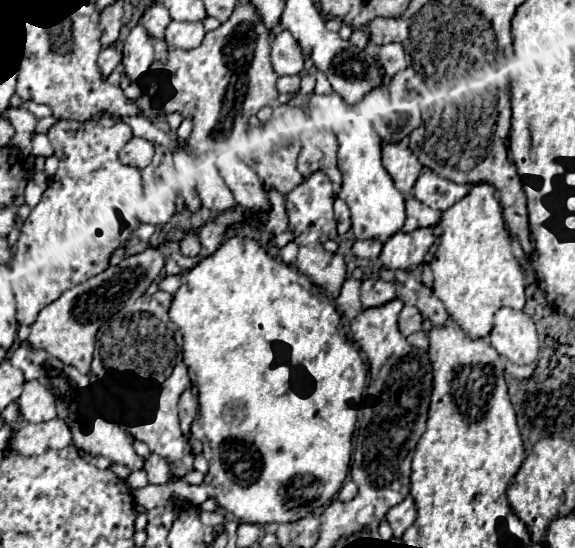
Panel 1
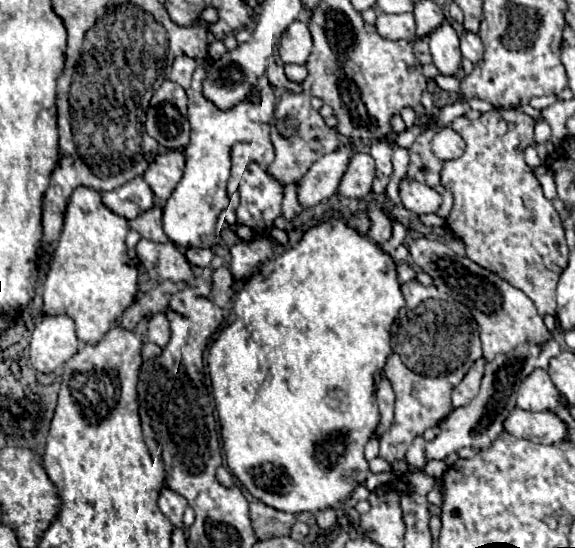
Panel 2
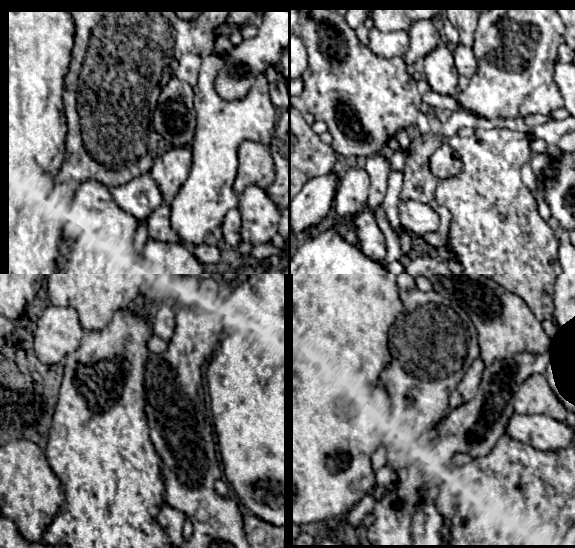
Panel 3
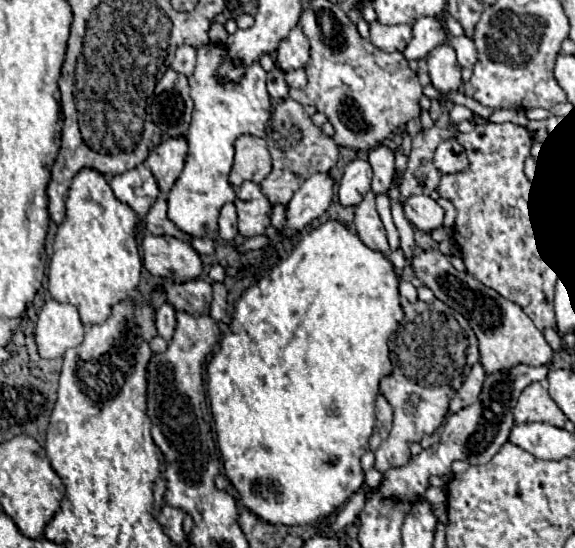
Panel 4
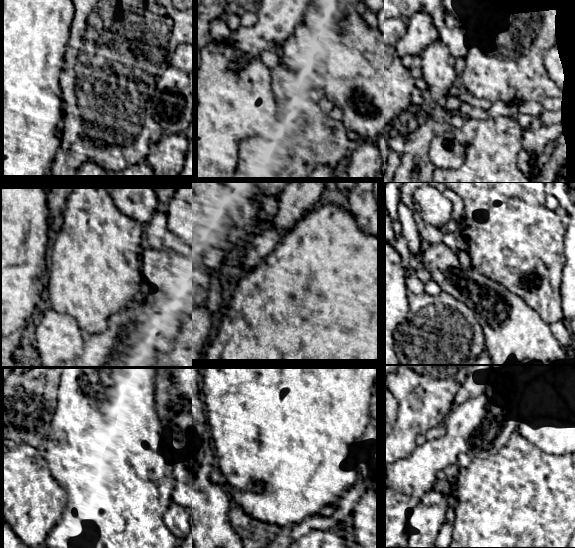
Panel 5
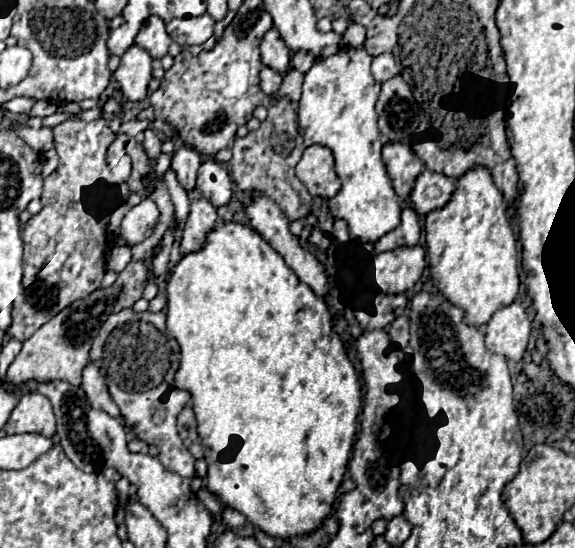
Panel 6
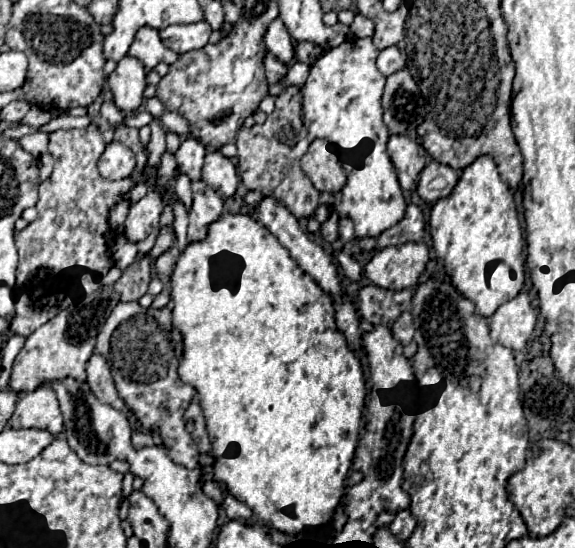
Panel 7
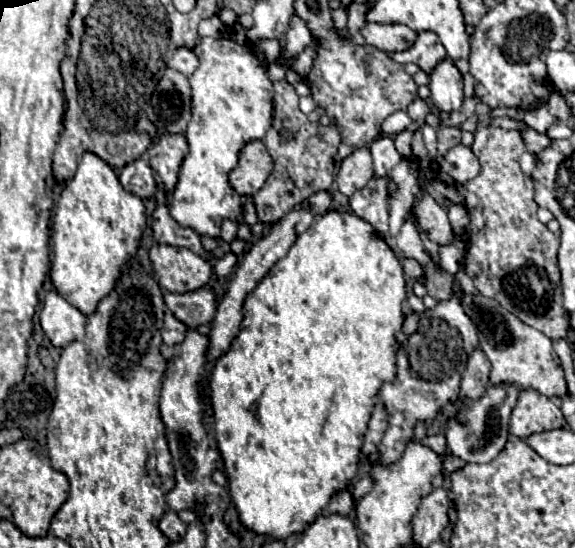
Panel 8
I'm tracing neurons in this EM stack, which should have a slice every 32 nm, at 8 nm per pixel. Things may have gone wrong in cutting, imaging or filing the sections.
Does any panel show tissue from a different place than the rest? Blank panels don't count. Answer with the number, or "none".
none

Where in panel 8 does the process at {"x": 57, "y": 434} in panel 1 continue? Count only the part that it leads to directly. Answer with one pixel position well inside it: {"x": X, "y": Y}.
{"x": 558, "y": 447}

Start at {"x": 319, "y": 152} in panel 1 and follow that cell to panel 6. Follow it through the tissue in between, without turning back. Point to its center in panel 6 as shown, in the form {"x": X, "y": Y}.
{"x": 315, "y": 170}

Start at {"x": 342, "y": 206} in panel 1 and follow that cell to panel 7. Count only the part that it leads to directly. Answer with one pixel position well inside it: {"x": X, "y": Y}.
{"x": 345, "y": 230}

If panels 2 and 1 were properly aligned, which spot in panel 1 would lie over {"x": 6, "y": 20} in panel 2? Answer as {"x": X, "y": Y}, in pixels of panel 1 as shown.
{"x": 570, "y": 7}

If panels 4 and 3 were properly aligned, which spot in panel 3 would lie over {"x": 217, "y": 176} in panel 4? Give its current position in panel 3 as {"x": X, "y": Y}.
{"x": 221, "y": 184}

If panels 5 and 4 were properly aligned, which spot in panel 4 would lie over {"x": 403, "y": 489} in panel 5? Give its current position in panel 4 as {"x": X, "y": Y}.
{"x": 398, "y": 496}

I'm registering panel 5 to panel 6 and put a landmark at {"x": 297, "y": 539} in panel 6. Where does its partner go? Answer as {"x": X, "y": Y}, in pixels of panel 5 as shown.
{"x": 266, "y": 529}

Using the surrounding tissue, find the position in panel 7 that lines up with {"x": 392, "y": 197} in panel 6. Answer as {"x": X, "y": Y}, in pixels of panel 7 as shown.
{"x": 398, "y": 190}

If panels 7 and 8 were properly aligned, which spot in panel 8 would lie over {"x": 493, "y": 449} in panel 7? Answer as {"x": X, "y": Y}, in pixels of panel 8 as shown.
{"x": 81, "y": 449}

